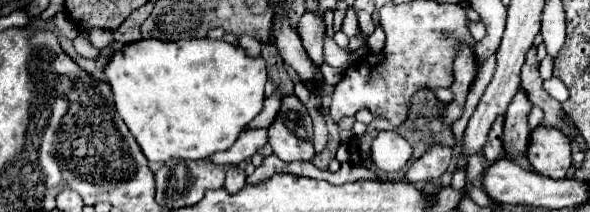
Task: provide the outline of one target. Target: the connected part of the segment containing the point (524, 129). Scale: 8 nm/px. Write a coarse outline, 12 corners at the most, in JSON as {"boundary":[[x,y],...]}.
{"boundary":[[523,90],[505,112],[503,154],[527,156],[531,102]]}

